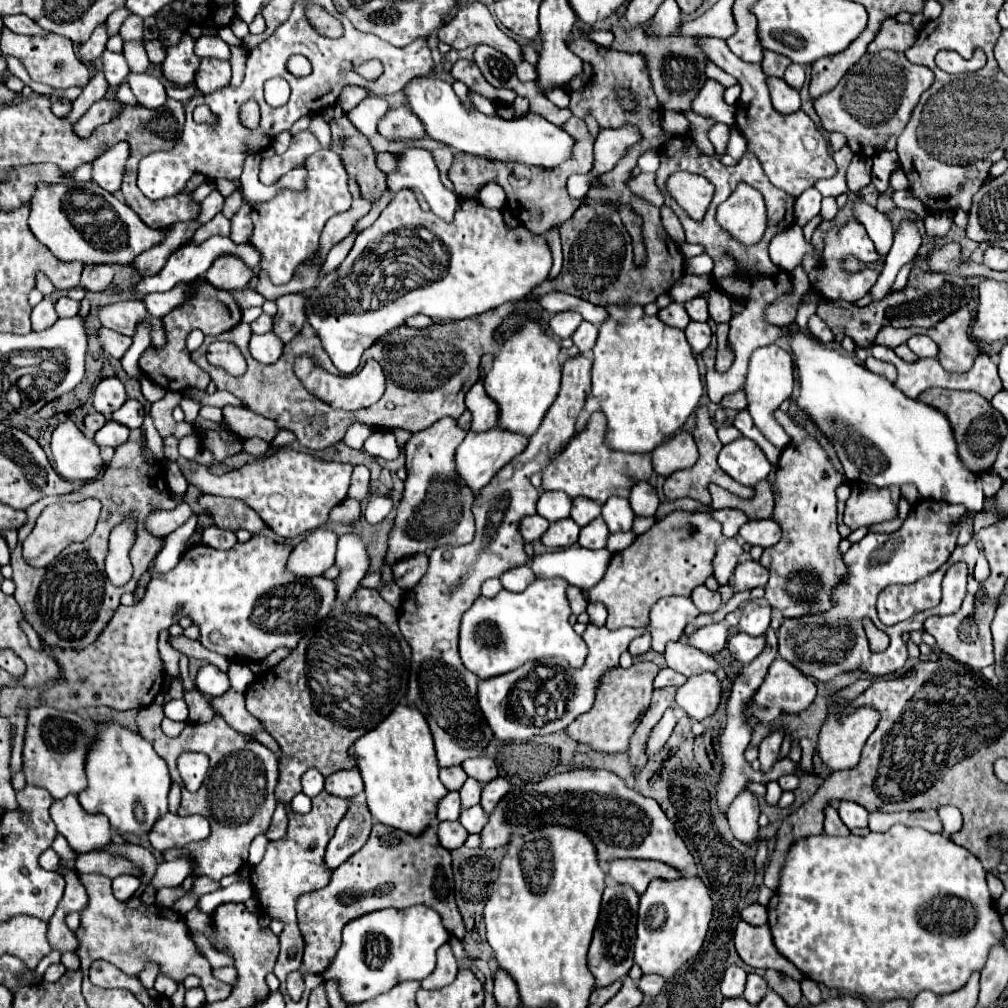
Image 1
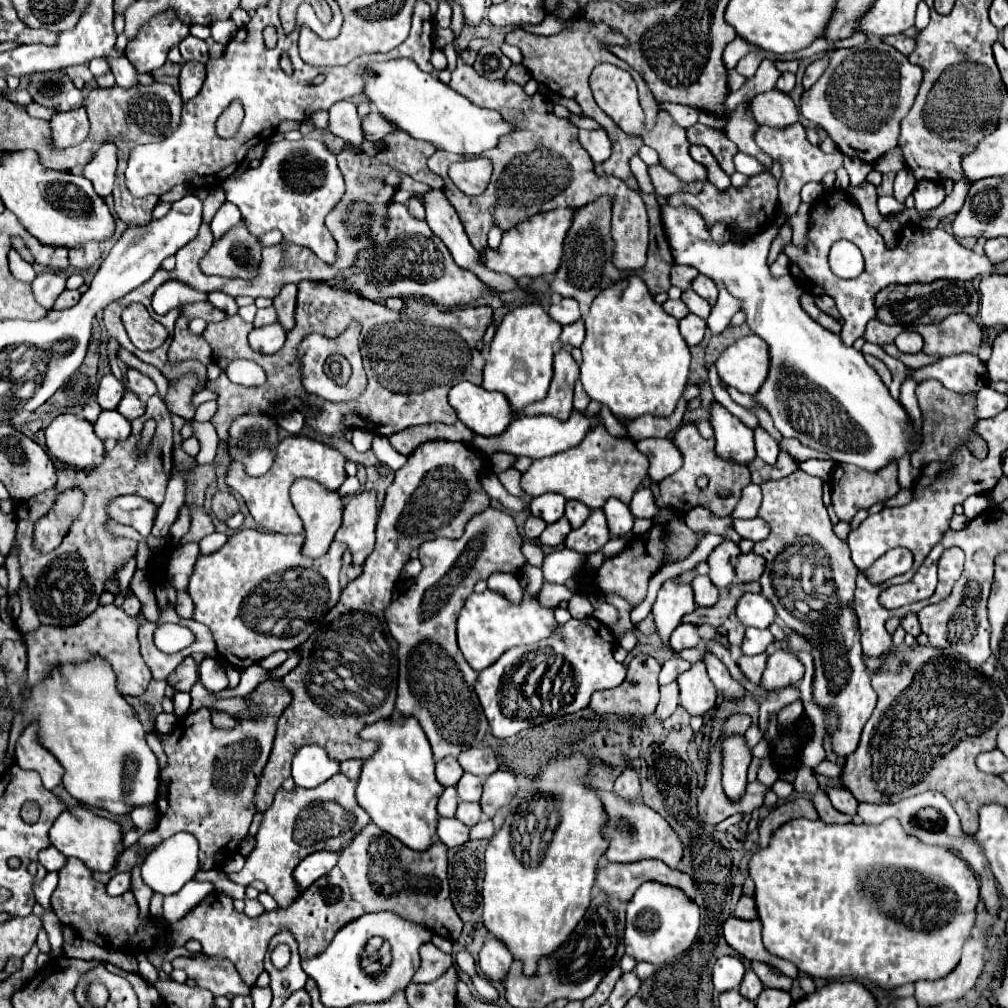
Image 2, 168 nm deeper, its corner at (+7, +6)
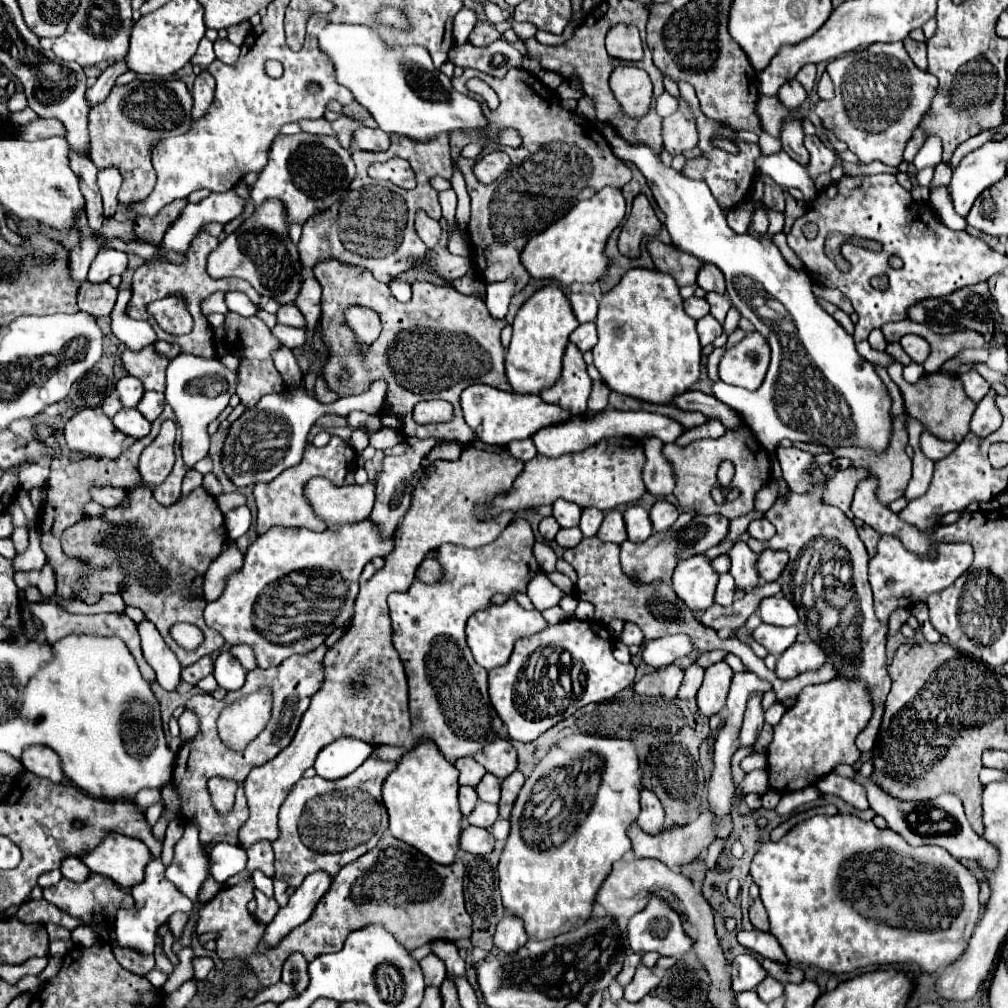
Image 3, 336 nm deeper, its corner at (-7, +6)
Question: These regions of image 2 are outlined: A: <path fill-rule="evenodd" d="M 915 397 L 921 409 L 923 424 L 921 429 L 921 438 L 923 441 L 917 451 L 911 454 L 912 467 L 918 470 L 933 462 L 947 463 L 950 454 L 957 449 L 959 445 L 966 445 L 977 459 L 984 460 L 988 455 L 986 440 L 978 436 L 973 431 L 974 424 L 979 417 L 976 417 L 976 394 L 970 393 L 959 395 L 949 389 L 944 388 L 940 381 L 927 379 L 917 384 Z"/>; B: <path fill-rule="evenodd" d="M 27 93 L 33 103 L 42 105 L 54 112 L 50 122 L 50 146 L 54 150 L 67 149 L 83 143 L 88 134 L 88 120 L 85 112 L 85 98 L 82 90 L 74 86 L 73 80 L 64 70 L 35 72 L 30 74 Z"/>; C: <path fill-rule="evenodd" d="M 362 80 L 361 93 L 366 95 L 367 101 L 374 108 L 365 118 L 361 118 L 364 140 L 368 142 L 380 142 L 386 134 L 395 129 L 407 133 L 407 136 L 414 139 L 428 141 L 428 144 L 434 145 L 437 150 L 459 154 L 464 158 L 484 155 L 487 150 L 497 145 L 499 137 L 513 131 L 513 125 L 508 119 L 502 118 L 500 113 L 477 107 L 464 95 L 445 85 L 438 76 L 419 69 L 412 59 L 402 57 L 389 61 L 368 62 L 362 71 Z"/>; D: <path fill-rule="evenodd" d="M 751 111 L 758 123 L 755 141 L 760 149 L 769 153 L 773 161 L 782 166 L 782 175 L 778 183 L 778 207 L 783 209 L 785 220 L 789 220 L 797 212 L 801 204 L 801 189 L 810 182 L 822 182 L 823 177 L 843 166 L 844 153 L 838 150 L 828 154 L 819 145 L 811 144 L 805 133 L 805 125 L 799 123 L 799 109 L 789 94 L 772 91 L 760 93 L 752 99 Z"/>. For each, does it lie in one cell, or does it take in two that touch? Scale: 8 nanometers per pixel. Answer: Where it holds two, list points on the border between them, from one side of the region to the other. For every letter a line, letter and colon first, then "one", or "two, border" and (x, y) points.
A: one
B: two, border (83, 107), (68, 111), (54, 114)
C: two, border (374, 108), (384, 119), (394, 128)
D: two, border (797, 122), (783, 128), (759, 126)

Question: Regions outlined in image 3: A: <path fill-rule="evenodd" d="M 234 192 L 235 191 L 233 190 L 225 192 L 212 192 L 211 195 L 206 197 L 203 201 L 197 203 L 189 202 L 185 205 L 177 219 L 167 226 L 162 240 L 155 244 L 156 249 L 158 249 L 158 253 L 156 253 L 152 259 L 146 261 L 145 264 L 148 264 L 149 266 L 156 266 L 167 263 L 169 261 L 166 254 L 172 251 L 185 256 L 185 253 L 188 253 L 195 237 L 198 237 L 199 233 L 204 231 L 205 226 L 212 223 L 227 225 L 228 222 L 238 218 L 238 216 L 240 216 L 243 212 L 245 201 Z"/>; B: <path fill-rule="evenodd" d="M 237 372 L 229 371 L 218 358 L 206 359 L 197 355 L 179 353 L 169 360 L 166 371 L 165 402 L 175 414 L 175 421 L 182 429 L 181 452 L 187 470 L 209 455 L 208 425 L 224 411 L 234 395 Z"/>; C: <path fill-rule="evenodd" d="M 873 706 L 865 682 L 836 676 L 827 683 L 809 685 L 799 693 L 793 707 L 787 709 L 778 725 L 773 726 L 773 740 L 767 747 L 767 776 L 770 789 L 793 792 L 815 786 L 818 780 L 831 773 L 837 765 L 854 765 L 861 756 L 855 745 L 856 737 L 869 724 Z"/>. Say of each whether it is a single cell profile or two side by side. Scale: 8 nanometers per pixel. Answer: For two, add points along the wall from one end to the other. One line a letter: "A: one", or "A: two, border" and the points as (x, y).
A: one
B: one
C: one

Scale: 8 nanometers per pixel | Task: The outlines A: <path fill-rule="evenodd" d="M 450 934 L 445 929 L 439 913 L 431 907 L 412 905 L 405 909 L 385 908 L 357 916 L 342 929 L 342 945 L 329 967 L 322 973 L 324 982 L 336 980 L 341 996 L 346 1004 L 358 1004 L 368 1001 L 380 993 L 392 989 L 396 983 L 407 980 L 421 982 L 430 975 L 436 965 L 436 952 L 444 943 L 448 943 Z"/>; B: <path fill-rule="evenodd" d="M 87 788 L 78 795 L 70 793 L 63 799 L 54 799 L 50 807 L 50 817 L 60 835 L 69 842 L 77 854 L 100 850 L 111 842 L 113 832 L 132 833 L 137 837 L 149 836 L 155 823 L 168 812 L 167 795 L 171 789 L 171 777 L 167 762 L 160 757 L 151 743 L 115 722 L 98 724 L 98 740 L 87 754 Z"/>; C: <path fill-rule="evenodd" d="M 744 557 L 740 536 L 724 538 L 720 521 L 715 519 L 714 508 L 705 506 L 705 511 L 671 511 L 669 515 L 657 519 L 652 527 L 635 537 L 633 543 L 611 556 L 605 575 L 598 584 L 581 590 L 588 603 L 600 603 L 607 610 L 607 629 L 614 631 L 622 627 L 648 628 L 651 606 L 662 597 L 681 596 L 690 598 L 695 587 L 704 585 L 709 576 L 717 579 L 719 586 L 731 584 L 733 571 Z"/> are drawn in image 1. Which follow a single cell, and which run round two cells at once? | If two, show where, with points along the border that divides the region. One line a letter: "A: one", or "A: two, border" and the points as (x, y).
A: one
B: two, border (78, 796), (80, 805), (88, 812), (102, 814), (108, 820), (113, 831)
C: two, border (724, 539), (716, 546), (711, 561), (712, 575)

